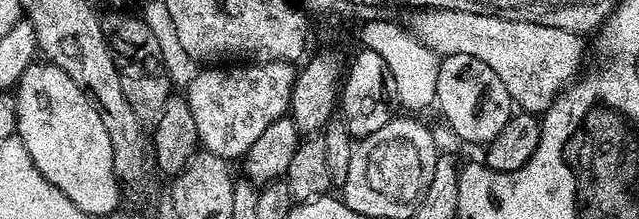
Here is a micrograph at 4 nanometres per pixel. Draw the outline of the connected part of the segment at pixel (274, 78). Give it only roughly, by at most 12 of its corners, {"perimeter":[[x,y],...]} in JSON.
{"perimeter":[[293,62],[210,65],[184,91],[199,144],[241,160],[289,112]]}

